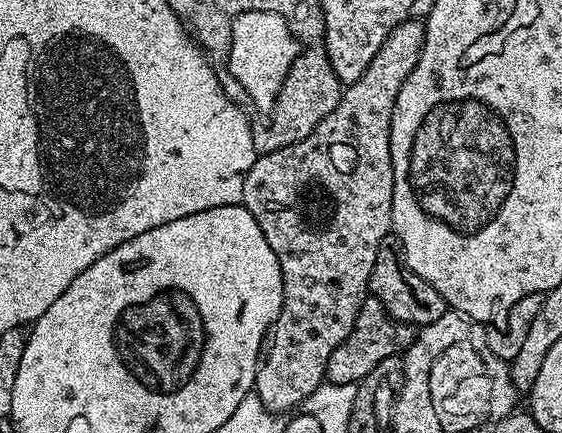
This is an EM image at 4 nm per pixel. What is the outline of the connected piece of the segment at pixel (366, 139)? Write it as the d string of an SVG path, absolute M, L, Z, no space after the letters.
M423 20L398 23L398 27L394 27L394 31L390 31L390 35L386 35L382 47L378 47L378 55L374 55L374 59L370 59L364 74L354 84L347 86L341 92L338 107L334 107L334 111L330 111L330 115L326 115L326 119L322 119L322 123L318 123L318 127L314 127L314 131L310 131L310 135L306 135L306 139L302 139L290 147L282 147L278 151L259 154L256 162L252 164L250 171L244 177L244 199L242 203L248 208L250 215L254 215L258 227L262 227L262 235L266 235L266 243L270 243L270 247L278 259L284 280L284 306L278 315L276 324L270 330L270 340L266 345L266 356L257 368L254 386L256 396L262 399L262 403L271 413L284 415L303 406L304 400L319 385L325 384L326 363L330 363L330 355L334 355L334 347L338 347L338 343L342 343L342 339L346 339L346 335L350 335L350 331L360 314L360 304L364 302L365 297L369 296L368 280L370 279L370 271L374 271L374 259L378 255L378 247L382 243L382 239L389 236L392 228L392 196L394 195L392 116L394 115L394 103L398 99L398 91L402 91L402 83L406 83L410 71L414 71L414 67L422 55L423 46Z

